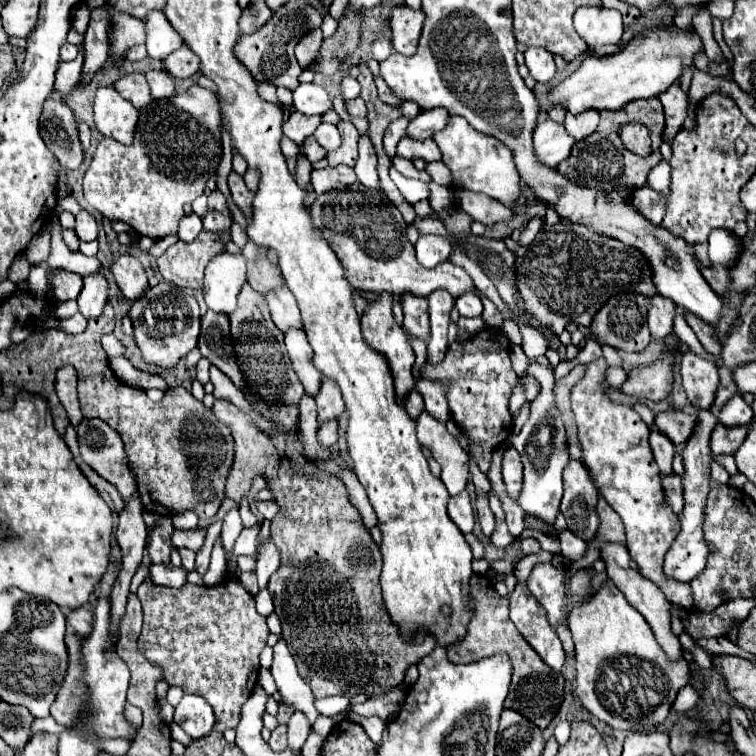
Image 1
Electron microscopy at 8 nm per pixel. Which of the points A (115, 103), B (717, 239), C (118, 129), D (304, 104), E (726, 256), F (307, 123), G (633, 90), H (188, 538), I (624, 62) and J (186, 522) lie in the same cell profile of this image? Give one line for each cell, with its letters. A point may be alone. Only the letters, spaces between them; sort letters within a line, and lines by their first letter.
A C
B E
D
F
G I
H
J

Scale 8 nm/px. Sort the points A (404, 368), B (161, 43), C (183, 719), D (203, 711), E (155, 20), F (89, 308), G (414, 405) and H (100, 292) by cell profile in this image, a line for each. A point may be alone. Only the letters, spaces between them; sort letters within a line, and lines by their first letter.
A
B E
C D
F H
G

